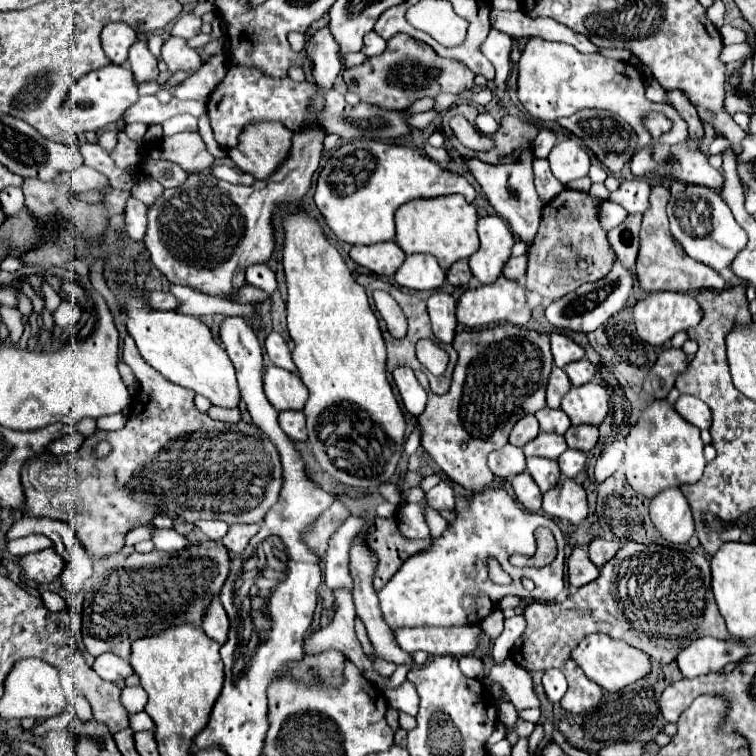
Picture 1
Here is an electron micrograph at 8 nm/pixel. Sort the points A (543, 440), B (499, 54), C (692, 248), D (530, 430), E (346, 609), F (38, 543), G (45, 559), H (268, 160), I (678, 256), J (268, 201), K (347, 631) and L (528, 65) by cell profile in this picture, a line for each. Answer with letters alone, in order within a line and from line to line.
A
B
C
D
E K
F
G
H
I
J
L

